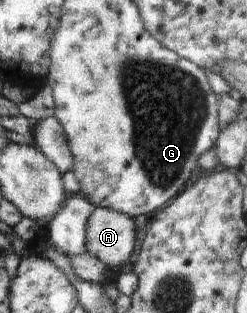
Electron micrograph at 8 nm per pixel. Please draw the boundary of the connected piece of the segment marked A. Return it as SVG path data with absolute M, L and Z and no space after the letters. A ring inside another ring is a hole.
M95 207L87 220L86 248L106 266L114 267L135 256L136 225L127 214Z

